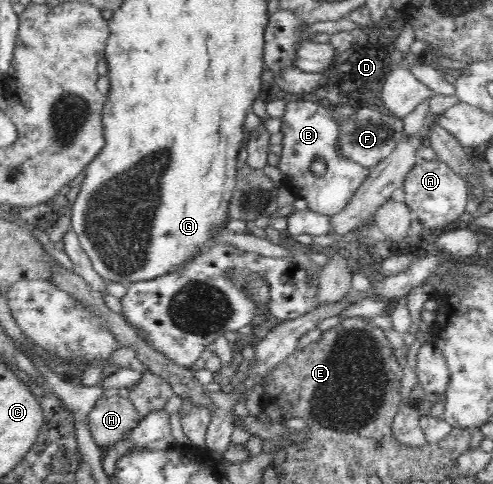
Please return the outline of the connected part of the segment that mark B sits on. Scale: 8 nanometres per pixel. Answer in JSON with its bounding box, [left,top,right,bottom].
[278,99,370,216]

